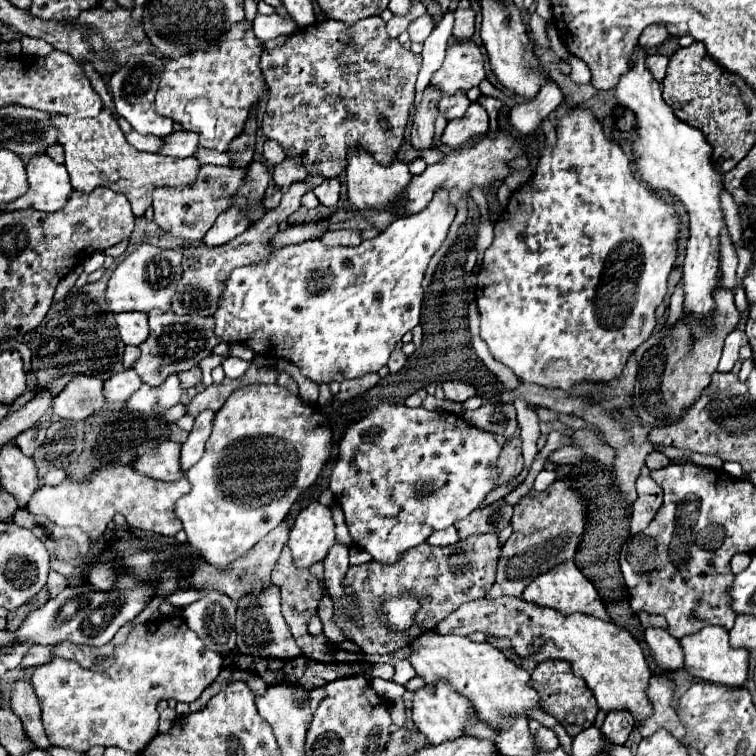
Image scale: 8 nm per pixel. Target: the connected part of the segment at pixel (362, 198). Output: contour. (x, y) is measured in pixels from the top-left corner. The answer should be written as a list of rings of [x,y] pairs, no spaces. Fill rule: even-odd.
[[[351,150],[347,154],[347,192],[349,192],[349,202],[351,206],[363,214],[369,222],[373,222],[377,228],[385,230],[397,216],[389,212],[391,200],[411,182],[411,172],[405,162],[399,158],[393,160],[393,164],[379,164],[367,150]]]

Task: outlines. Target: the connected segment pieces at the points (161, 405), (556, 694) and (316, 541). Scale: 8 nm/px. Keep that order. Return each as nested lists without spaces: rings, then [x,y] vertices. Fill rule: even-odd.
[[[173,374],[157,388],[143,384],[139,388],[139,392],[135,392],[127,398],[123,408],[127,412],[139,412],[139,414],[151,414],[153,416],[153,414],[159,414],[159,412],[179,404],[183,392],[185,392],[185,388],[179,384],[179,378]]]
[[[545,660],[537,664],[537,668],[531,672],[531,688],[539,692],[539,704],[543,704],[543,710],[557,718],[557,722],[571,734],[577,736],[585,728],[589,728],[599,712],[593,692],[587,688],[585,680],[573,674],[573,668],[569,662],[561,660]]]
[[[311,502],[303,508],[291,528],[287,546],[293,552],[297,568],[309,568],[315,562],[325,560],[327,552],[335,544],[335,524],[331,510],[321,502]]]

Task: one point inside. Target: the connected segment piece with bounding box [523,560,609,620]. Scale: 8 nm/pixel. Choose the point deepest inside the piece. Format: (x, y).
(564, 588)

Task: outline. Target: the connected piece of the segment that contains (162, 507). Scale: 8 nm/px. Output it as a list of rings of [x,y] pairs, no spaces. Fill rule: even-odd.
[[[109,464],[83,484],[65,478],[59,486],[41,486],[27,502],[27,510],[31,514],[47,516],[57,526],[81,526],[91,540],[103,536],[115,512],[121,512],[133,528],[161,536],[175,536],[183,528],[181,520],[175,516],[175,502],[189,490],[191,484],[187,478],[181,478],[177,482],[161,482],[141,476],[131,466]]]

